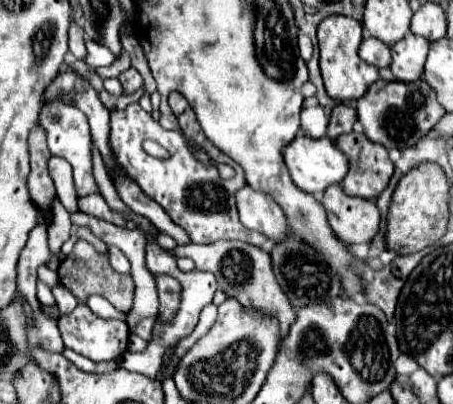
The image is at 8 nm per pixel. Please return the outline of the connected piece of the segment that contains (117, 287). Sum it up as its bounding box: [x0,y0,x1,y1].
[59,239,135,311]

